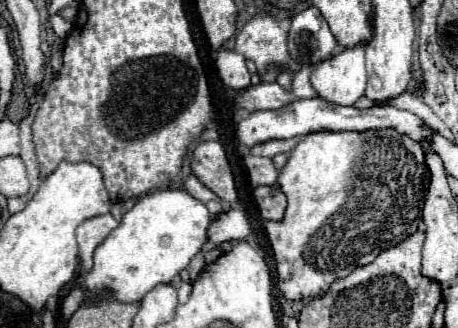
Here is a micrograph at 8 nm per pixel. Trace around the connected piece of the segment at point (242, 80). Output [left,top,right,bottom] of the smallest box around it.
[217,50,249,90]

